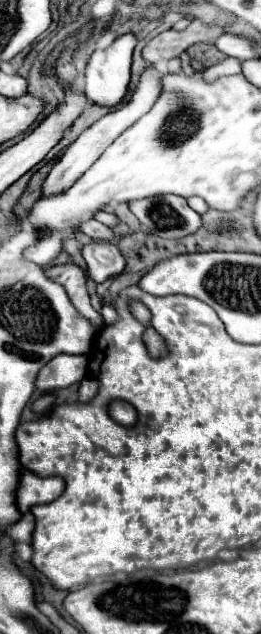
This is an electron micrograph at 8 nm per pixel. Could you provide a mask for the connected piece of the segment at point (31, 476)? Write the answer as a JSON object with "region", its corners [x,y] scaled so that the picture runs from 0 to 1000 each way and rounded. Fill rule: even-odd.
{"region":[[[84,737],[69,774],[61,774],[61,797],[84,809],[100,809],[100,806],[115,806],[123,797],[199,793],[207,787],[222,787],[238,781],[245,768],[253,768],[253,762],[222,749],[153,752],[153,749],[123,746],[115,740]]]}

